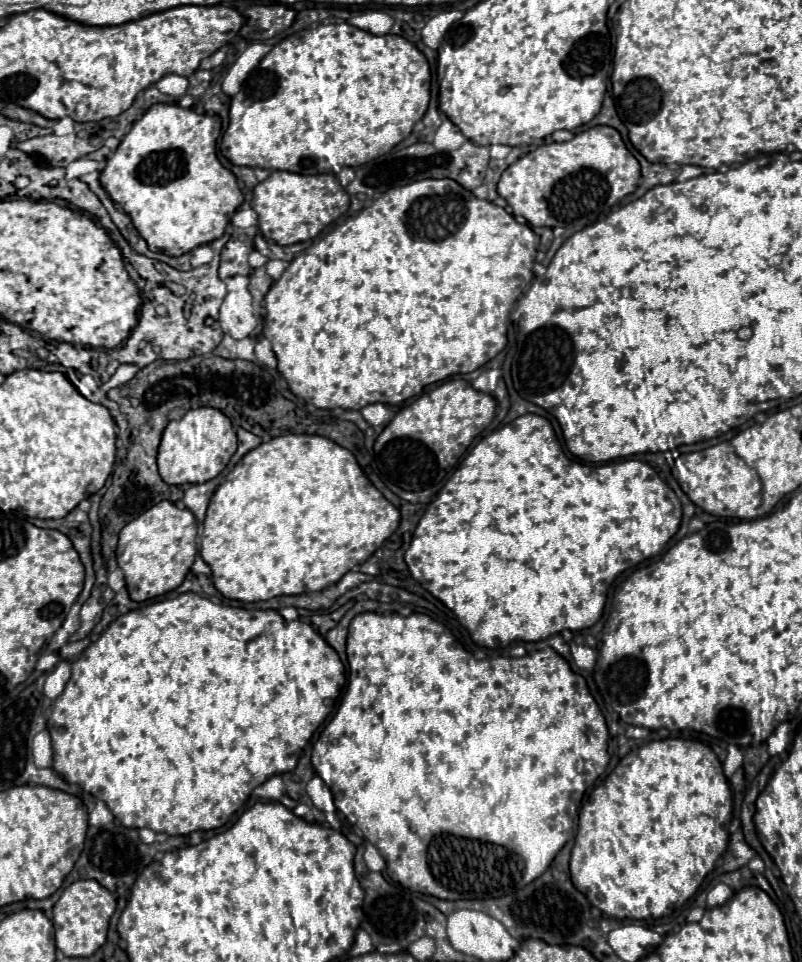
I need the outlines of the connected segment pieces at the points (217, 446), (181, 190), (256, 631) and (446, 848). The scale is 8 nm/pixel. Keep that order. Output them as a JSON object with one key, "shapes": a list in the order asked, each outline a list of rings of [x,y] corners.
{"shapes":[[[[215,408],[189,410],[181,420],[167,424],[159,446],[159,474],[167,484],[203,484],[219,476],[237,450],[237,434],[223,412]]],[[[155,104],[155,106],[151,106],[151,108],[143,114],[141,120],[137,120],[137,122],[131,126],[129,134],[121,140],[119,148],[117,148],[117,150],[111,154],[111,158],[107,160],[107,166],[105,166],[105,170],[101,172],[99,182],[101,182],[101,186],[105,188],[105,192],[109,194],[109,198],[111,198],[113,202],[121,204],[123,210],[125,210],[125,214],[131,216],[133,226],[137,228],[137,232],[141,234],[141,238],[147,242],[147,246],[149,246],[151,252],[163,250],[167,256],[179,258],[179,256],[183,256],[183,254],[195,250],[195,248],[201,246],[201,244],[211,244],[213,240],[217,240],[217,238],[221,238],[221,236],[225,234],[225,228],[227,228],[227,224],[229,224],[229,220],[231,220],[231,214],[235,214],[235,210],[243,204],[243,192],[241,192],[241,188],[239,188],[239,184],[237,184],[237,178],[233,176],[233,172],[229,172],[227,168],[223,168],[221,162],[219,162],[219,158],[217,158],[217,138],[219,138],[219,134],[221,134],[221,120],[219,120],[219,116],[197,114],[195,110],[191,110],[191,108],[181,108],[179,104]]],[[[187,592],[173,600],[155,602],[113,620],[101,638],[91,644],[79,660],[73,662],[73,674],[63,694],[53,702],[49,718],[49,734],[53,740],[53,770],[67,782],[79,784],[85,792],[101,798],[113,816],[127,828],[151,828],[169,836],[187,836],[195,830],[215,830],[229,822],[229,816],[241,808],[257,782],[265,782],[273,774],[291,772],[297,766],[299,754],[313,732],[329,718],[341,688],[347,682],[344,665],[337,652],[301,620],[289,624],[273,610],[245,610],[213,604],[208,597]]],[[[363,612],[355,616],[351,620],[347,636],[347,658],[349,658],[347,692],[341,698],[335,716],[323,728],[319,740],[315,742],[311,764],[317,776],[323,782],[327,782],[327,786],[331,788],[337,810],[343,812],[351,824],[357,824],[365,832],[365,838],[379,848],[381,856],[387,862],[389,878],[401,884],[403,888],[429,894],[441,900],[459,900],[459,898],[475,900],[475,894],[477,898],[485,900],[521,890],[537,876],[541,876],[549,868],[557,852],[563,848],[563,844],[573,836],[573,826],[577,822],[583,796],[609,764],[609,754],[607,754],[609,732],[597,702],[589,694],[585,678],[575,674],[553,648],[543,648],[523,658],[497,656],[497,658],[477,660],[455,640],[449,628],[431,620],[427,614],[381,616],[375,612]]]]}

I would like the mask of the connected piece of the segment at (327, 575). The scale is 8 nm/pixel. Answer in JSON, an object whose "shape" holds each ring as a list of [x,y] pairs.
{"shape":[[[287,434],[287,436],[273,438],[269,442],[263,442],[255,450],[245,454],[243,460],[227,474],[227,480],[215,490],[215,494],[209,502],[209,508],[207,508],[205,522],[202,523],[203,530],[199,554],[209,564],[211,572],[213,572],[211,578],[213,578],[215,588],[225,598],[239,600],[239,602],[259,602],[259,600],[269,600],[269,598],[275,598],[275,596],[313,592],[313,590],[321,590],[325,586],[331,586],[331,584],[339,582],[349,570],[353,570],[355,566],[365,562],[397,528],[399,528],[399,510],[391,502],[387,502],[383,498],[383,494],[369,482],[369,478],[363,474],[361,466],[357,464],[355,456],[349,450],[341,448],[339,444],[335,444],[333,440],[323,438],[323,436]]]}

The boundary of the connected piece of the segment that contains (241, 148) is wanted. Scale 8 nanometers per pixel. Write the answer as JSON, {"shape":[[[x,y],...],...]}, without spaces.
{"shape":[[[347,22],[341,24],[321,24],[303,36],[289,36],[281,40],[273,50],[259,62],[259,66],[247,76],[243,82],[239,94],[231,98],[231,110],[229,110],[229,126],[221,140],[221,154],[235,166],[249,166],[249,168],[269,168],[269,170],[287,170],[295,174],[339,174],[343,166],[361,166],[371,158],[377,158],[381,154],[387,154],[393,146],[397,146],[405,136],[411,134],[415,122],[419,122],[427,110],[429,104],[429,88],[431,88],[431,72],[427,58],[405,38],[395,34],[375,36],[365,30],[359,30]]]}

